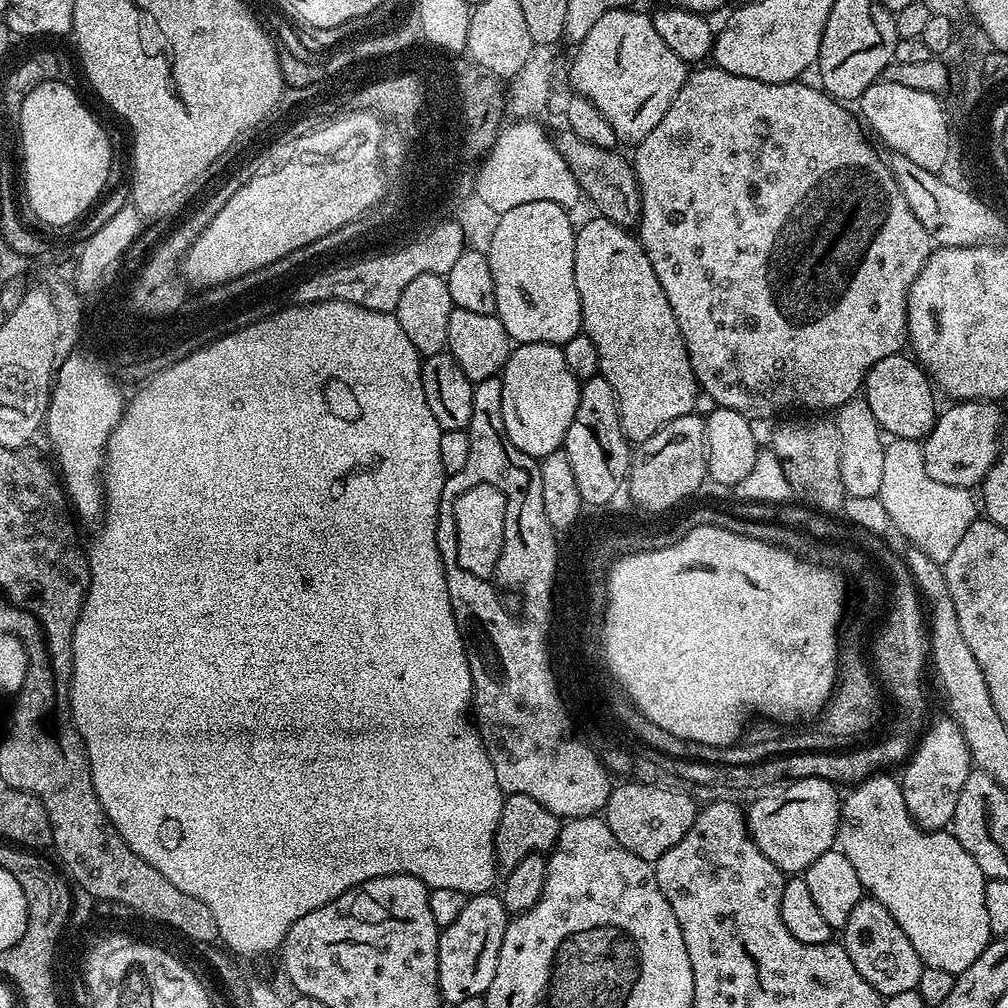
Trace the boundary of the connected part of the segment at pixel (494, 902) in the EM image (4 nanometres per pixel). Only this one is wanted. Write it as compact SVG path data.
M486 891L468 897L466 906L462 906L462 914L442 929L438 942L438 986L445 1005L454 1006L462 1002L462 998L483 996L488 991L490 982L494 982L494 970L498 970L498 954L509 919L504 901L499 895Z

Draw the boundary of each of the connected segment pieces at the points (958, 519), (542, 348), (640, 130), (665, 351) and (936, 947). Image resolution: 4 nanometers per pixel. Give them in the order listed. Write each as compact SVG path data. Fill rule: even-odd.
M893 437L885 443L882 462L882 483L878 499L886 509L891 527L898 530L913 547L922 550L932 561L944 565L968 531L970 524L977 519L978 504L975 495L967 488L943 485L930 478L925 472L924 449L921 443L912 439Z
M516 344L508 354L502 375L502 422L506 422L506 434L510 434L510 442L522 450L522 454L543 458L552 452L559 452L564 447L566 430L570 430L570 422L574 422L574 410L578 410L581 381L570 374L570 366L566 366L564 349L559 344Z
M620 7L602 14L575 49L576 57L568 76L575 91L598 106L617 138L639 142L662 122L666 110L670 110L670 102L674 102L688 79L690 68L658 38L658 30L654 30L647 11L632 11L631 7Z
M605 216L593 217L576 228L574 242L574 286L578 286L582 332L592 339L598 350L599 375L614 386L624 435L629 441L639 442L658 434L658 430L674 422L674 418L682 418L695 409L692 407L696 404L696 392L698 396L696 375L678 330L678 318L674 318L674 310L670 310L670 302L666 302L666 290L662 290L662 282L658 282L658 274L654 274L654 266L639 239Z
M892 774L869 776L861 784L855 785L849 792L852 793L849 796L845 795L840 805L838 848L839 851L846 854L846 858L850 858L854 871L858 873L858 882L862 882L865 893L871 899L882 902L882 906L886 906L886 910L890 910L890 914L894 914L894 922L898 922L898 926L902 926L902 934L906 934L906 938L910 938L910 946L914 946L914 950L918 950L918 958L925 968L946 970L953 974L965 972L974 962L974 958L978 958L978 954L982 954L982 950L986 950L986 946L991 944L994 939L990 930L990 914L986 914L986 890L984 889L986 879L982 870L978 868L977 862L974 862L974 858L963 849L962 843L958 842L958 838L951 831L929 830L917 826L912 815L906 810L901 781L897 777L895 780Z

